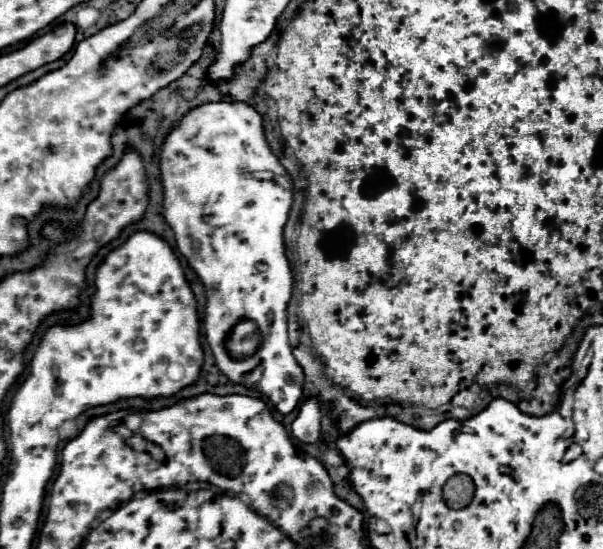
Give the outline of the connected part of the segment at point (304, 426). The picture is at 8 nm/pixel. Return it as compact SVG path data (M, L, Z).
M310 398L300 406L298 418L292 422L292 434L300 442L316 442L320 436L320 408L318 400Z

